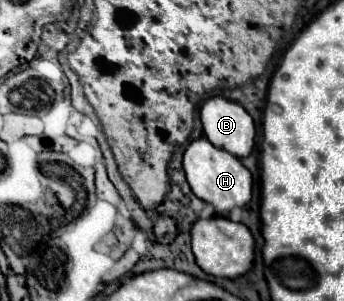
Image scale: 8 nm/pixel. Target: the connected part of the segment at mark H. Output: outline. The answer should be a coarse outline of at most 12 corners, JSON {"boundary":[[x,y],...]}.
{"boundary":[[206,137],[186,147],[192,193],[228,217],[252,197],[252,175]]}

